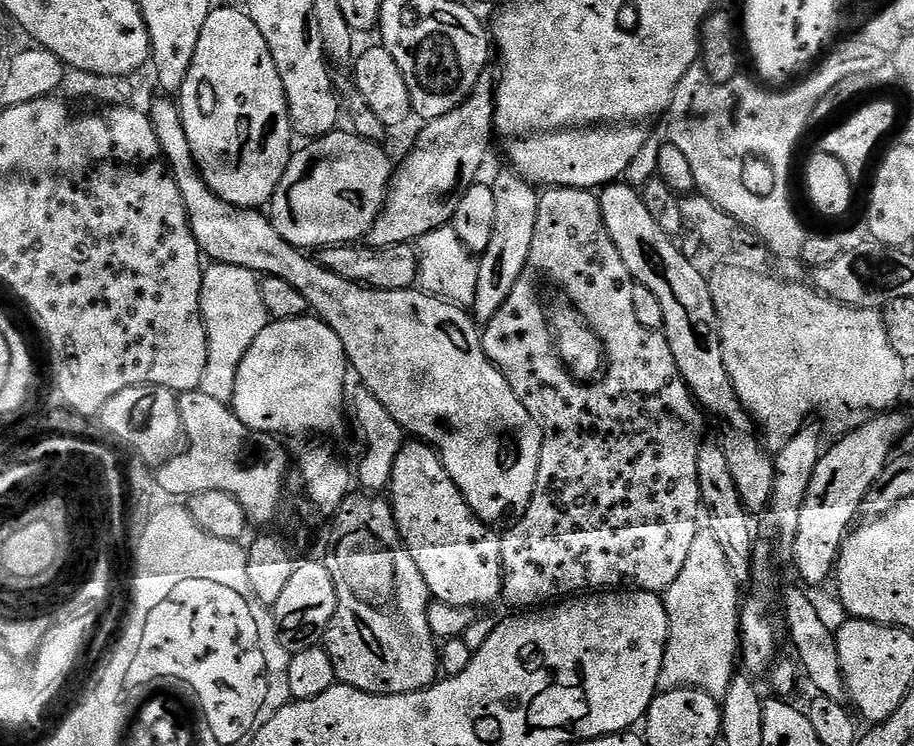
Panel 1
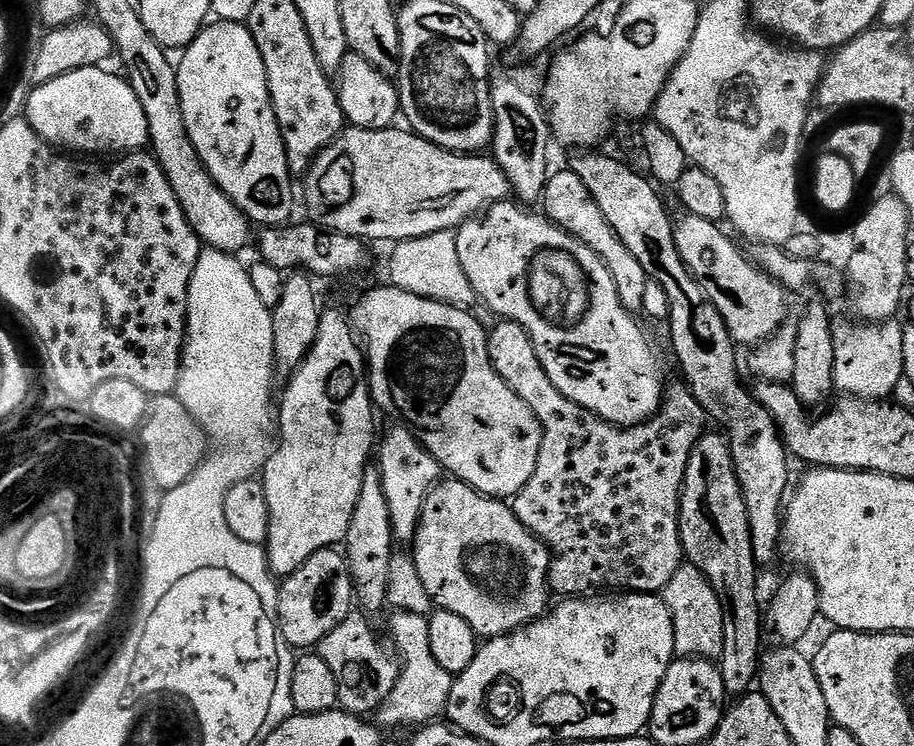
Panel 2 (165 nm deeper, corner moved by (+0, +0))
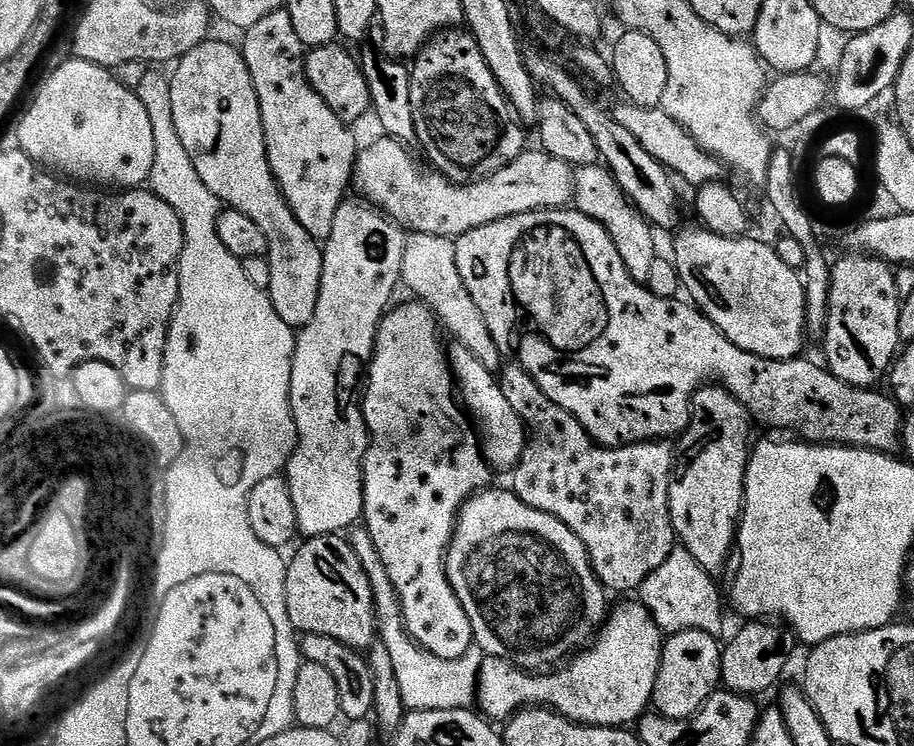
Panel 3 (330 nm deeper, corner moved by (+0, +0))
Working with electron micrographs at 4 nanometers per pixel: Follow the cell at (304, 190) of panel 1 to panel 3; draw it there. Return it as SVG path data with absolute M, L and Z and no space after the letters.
M379 138L369 148L361 147L352 172L352 184L367 203L379 208L389 220L409 233L421 232L453 238L478 226L514 214L564 208L573 203L573 165L543 150L526 150L510 166L475 184L455 184L427 163L415 160L399 140Z

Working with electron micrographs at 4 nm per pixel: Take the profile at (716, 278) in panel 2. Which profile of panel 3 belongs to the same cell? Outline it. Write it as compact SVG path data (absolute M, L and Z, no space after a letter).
M703 226L696 228L681 227L675 233L676 256L674 263L680 283L685 293L689 292L691 303L708 319L718 326L718 330L734 346L746 350L750 354L758 354L771 360L795 360L801 355L806 341L806 294L804 281L797 269L786 266L782 258L778 258L775 247L771 243L763 244L753 238L722 238Z

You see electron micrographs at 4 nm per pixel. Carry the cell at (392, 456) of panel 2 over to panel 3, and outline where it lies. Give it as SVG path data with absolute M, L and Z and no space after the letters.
M397 303L381 320L376 332L376 348L366 369L362 403L369 441L364 455L362 524L373 538L394 590L400 596L406 630L430 654L456 659L466 654L474 637L470 618L466 618L466 610L462 610L462 602L458 602L458 594L454 594L448 581L444 556L461 508L471 496L485 491L493 483L494 469L484 457L473 421L454 395L452 365L448 363L446 344L440 341L442 329L436 315L425 304L411 303Z

